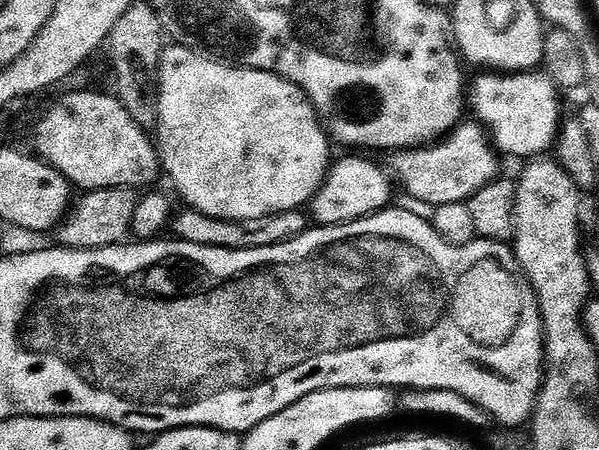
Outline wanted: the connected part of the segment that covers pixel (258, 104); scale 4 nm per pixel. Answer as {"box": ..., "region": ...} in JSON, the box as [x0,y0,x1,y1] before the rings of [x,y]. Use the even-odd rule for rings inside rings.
{"box":[157,46,332,224],"region":[[[187,46],[166,47],[162,57],[161,69],[157,77],[158,89],[158,121],[157,149],[159,160],[162,165],[162,173],[171,177],[175,190],[188,202],[187,206],[192,211],[199,211],[207,217],[215,218],[220,222],[236,224],[236,222],[258,223],[271,215],[285,213],[287,211],[298,211],[306,207],[314,199],[323,187],[323,181],[327,179],[327,172],[332,165],[331,146],[328,131],[321,121],[315,105],[299,86],[294,86],[288,78],[279,74],[272,74],[269,70],[257,70],[247,64],[231,64],[226,66],[223,62],[210,62],[203,54],[194,54]]]}

